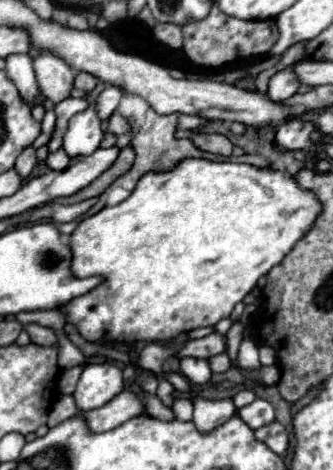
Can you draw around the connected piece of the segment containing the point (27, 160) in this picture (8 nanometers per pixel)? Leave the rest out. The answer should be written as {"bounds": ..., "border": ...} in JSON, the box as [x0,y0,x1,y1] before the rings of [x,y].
{"bounds":[16,146,36,178],"border":[[[28,146],[28,148],[22,150],[22,154],[20,154],[18,160],[16,160],[18,174],[20,174],[22,178],[28,178],[28,174],[30,174],[32,168],[34,168],[34,164],[36,164],[36,150],[34,150],[32,146]]]}

